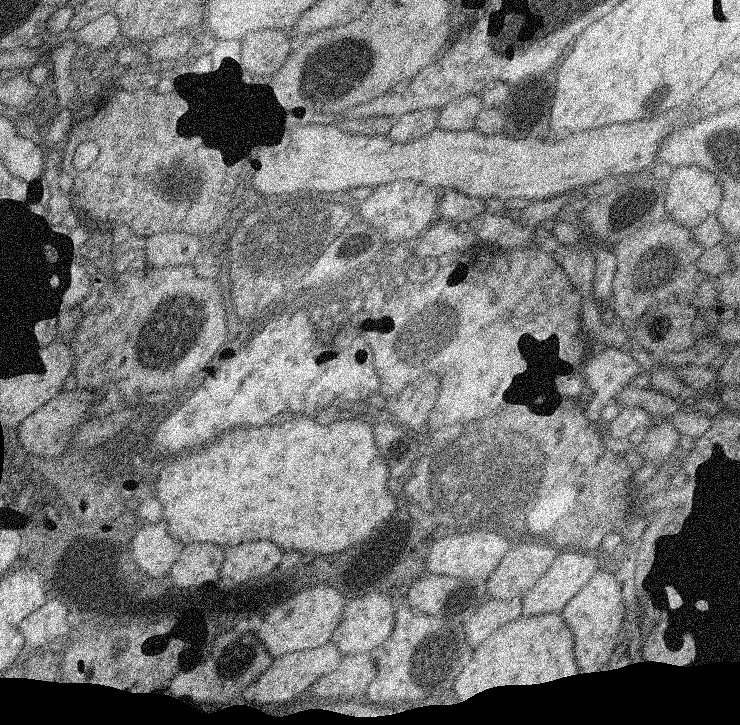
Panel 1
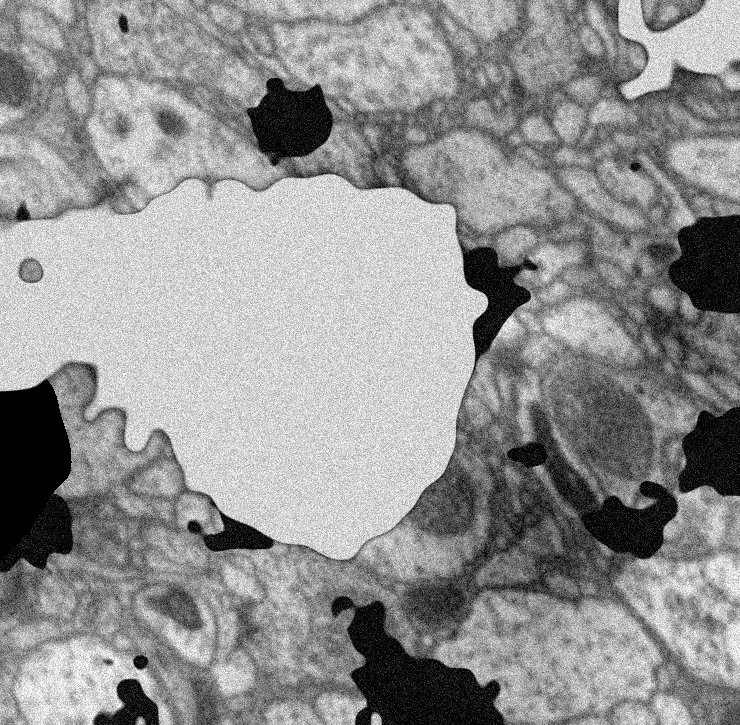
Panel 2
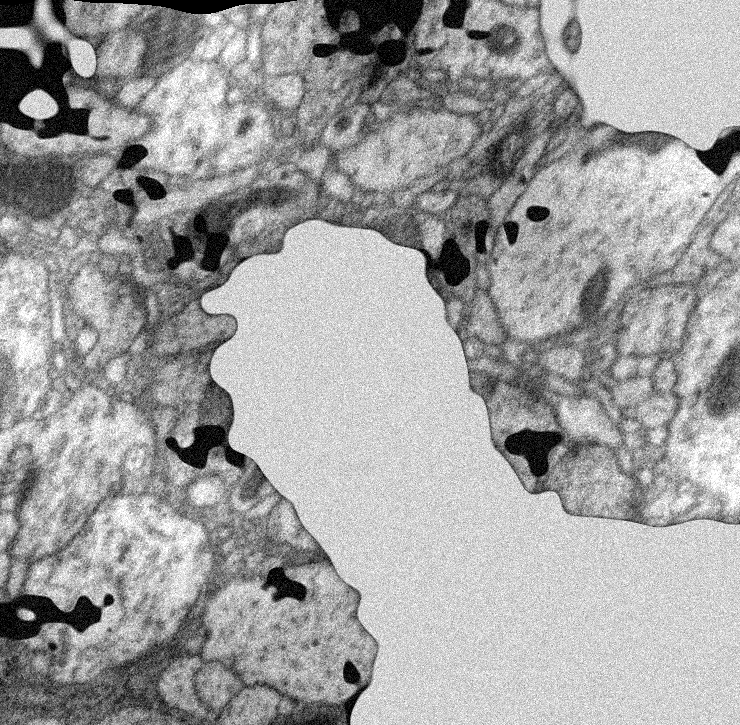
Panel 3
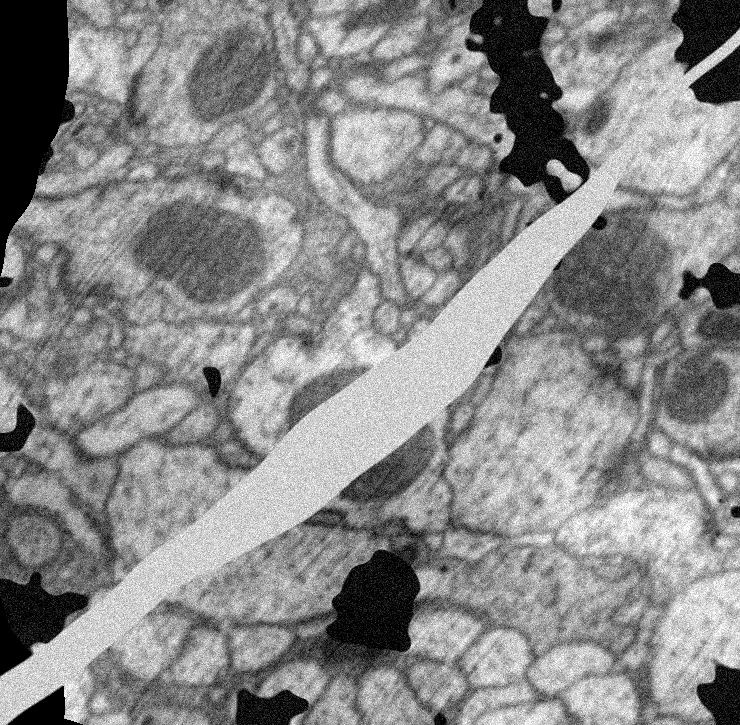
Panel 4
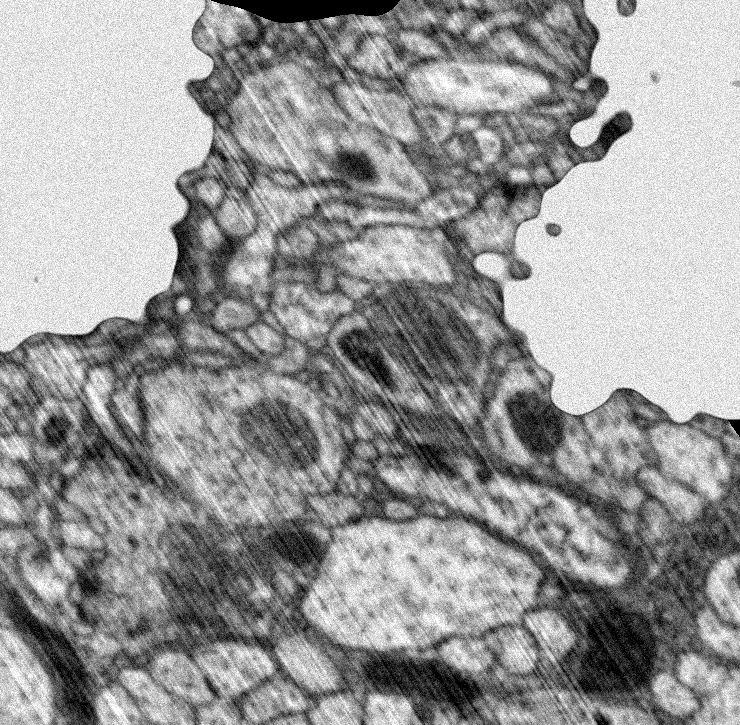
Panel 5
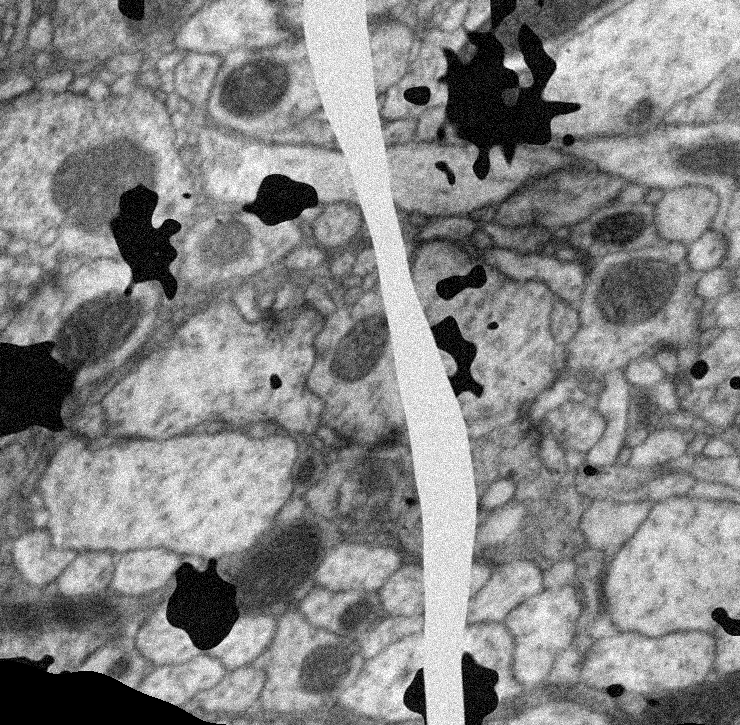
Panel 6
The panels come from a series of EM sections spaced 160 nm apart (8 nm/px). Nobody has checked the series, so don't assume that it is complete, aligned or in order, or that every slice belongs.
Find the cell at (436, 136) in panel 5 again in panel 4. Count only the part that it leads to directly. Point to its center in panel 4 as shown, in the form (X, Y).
(280, 152)

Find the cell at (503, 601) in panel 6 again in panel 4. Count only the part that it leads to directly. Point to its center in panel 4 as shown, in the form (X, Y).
(567, 662)

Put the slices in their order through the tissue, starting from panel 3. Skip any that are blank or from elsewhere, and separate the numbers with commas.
3, 2, 5, 1, 6, 4

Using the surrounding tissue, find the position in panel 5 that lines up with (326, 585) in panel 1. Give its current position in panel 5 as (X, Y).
(399, 683)

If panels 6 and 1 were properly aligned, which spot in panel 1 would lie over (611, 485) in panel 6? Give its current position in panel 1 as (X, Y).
(650, 468)

